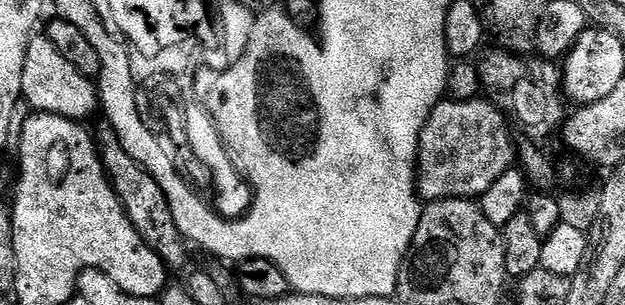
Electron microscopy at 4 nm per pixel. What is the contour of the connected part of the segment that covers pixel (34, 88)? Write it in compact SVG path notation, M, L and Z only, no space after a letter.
M34 37L26 49L26 69L22 69L22 93L24 94L23 102L32 106L31 110L36 113L47 113L49 115L61 115L67 119L77 121L88 121L92 114L97 114L100 107L100 97L98 87L89 76L78 73L58 49L46 37Z

